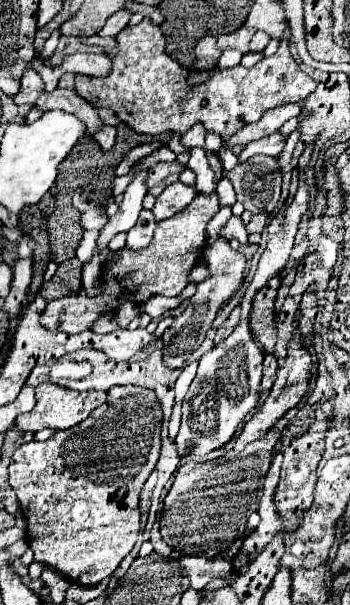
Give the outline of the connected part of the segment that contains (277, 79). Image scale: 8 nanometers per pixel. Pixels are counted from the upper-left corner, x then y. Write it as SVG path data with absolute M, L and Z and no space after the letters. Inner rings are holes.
M143 18L139 24L123 28L117 36L117 54L111 58L111 72L109 76L87 76L77 74L75 76L75 92L83 100L89 100L91 104L99 108L111 108L121 122L131 126L135 132L141 134L163 134L163 132L175 132L185 134L193 124L201 122L207 132L219 134L223 140L229 140L237 130L241 130L245 124L257 122L269 108L283 106L289 102L305 100L315 90L315 80L309 78L295 58L289 52L289 40L281 40L279 50L271 58L263 58L253 68L233 66L233 68L211 68L211 70L189 70L177 64L171 56L165 52L165 36L157 24L153 24L149 18ZM207 100L207 106L201 106L201 102Z

